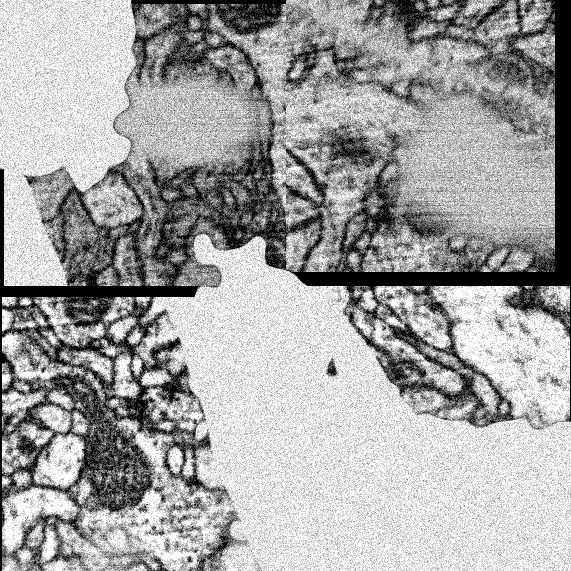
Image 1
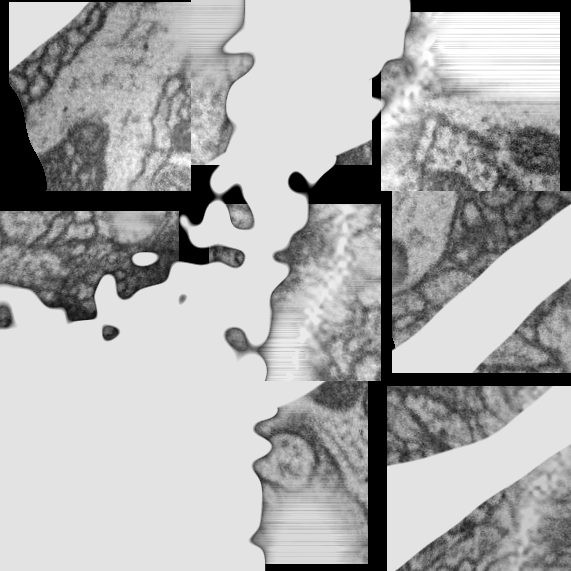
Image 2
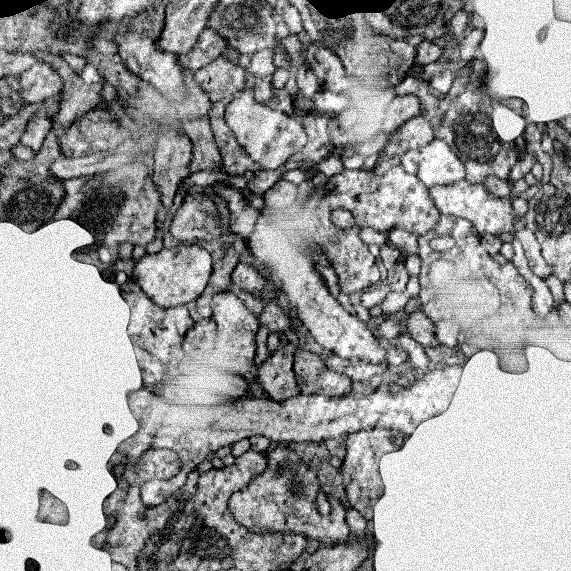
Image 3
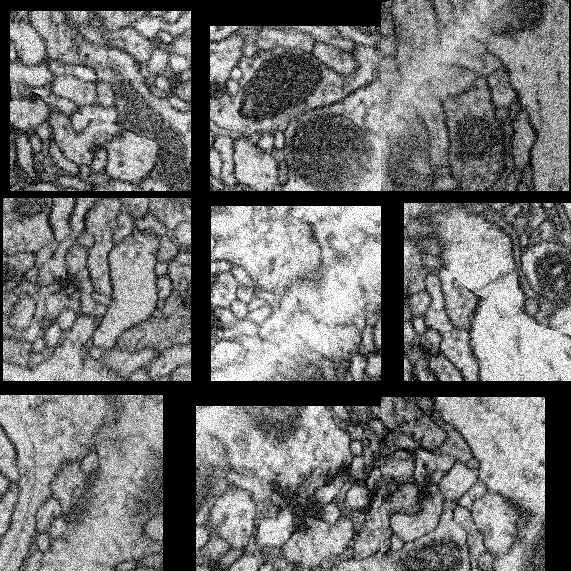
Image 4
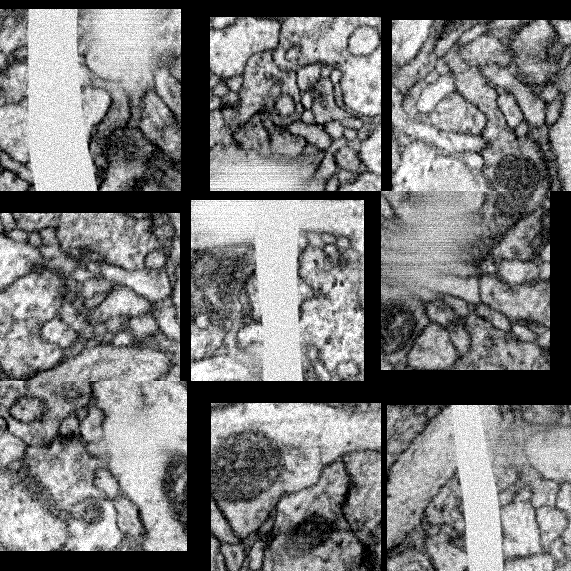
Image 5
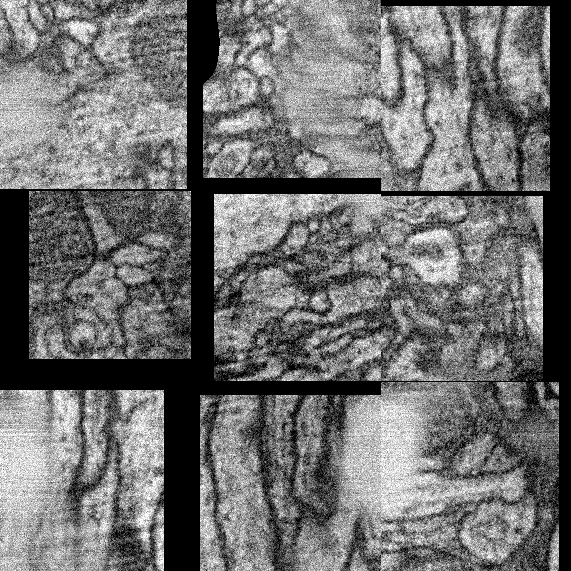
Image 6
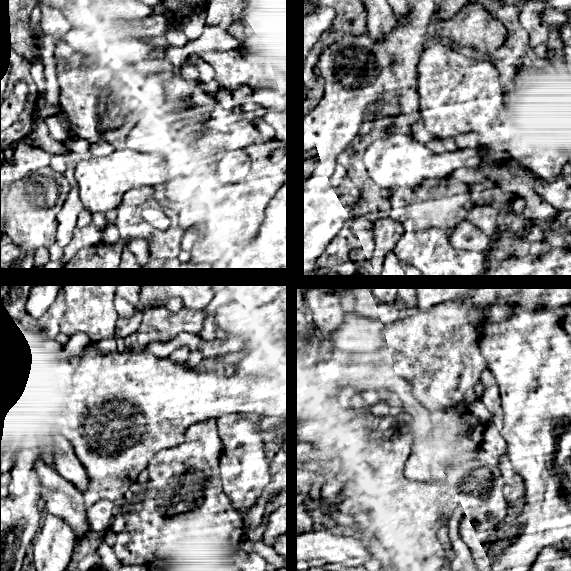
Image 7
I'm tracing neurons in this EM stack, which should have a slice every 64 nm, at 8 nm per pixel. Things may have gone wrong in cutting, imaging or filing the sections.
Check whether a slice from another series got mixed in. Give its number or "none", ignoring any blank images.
6

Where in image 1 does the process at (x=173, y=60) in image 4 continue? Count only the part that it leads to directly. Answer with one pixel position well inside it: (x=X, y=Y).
(x=157, y=377)

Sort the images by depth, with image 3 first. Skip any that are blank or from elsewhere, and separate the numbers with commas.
3, 5, 7, 2, 1, 4

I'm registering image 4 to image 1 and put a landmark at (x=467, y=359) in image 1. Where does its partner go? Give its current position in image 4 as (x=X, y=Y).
(x=446, y=409)

